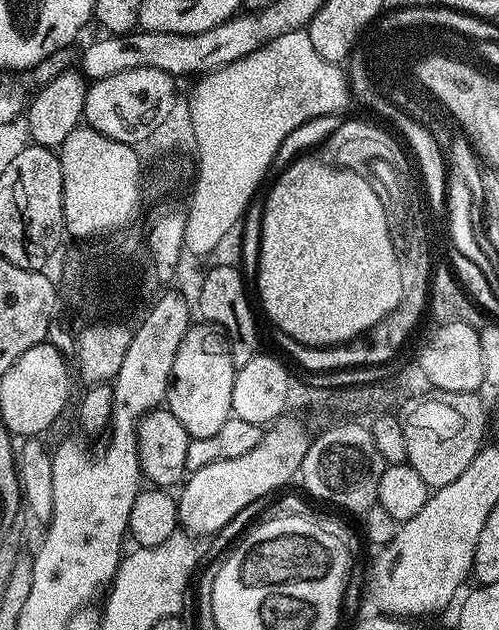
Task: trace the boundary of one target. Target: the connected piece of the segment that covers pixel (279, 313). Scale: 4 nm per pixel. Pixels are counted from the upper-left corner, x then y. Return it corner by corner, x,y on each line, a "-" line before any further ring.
321,159
301,163
293,163
279,170
276,193
272,193
272,201
268,201
268,217
262,217
264,257
260,257
258,305
260,301
265,315
281,329
279,332
285,337
298,339
298,343
303,345
342,345
345,341
367,334
383,317
390,315
390,311
394,311
396,296
400,293
400,277
396,277
396,261
392,261
392,245
388,245
388,233
384,233
384,217
377,214
369,184
348,173
333,173

